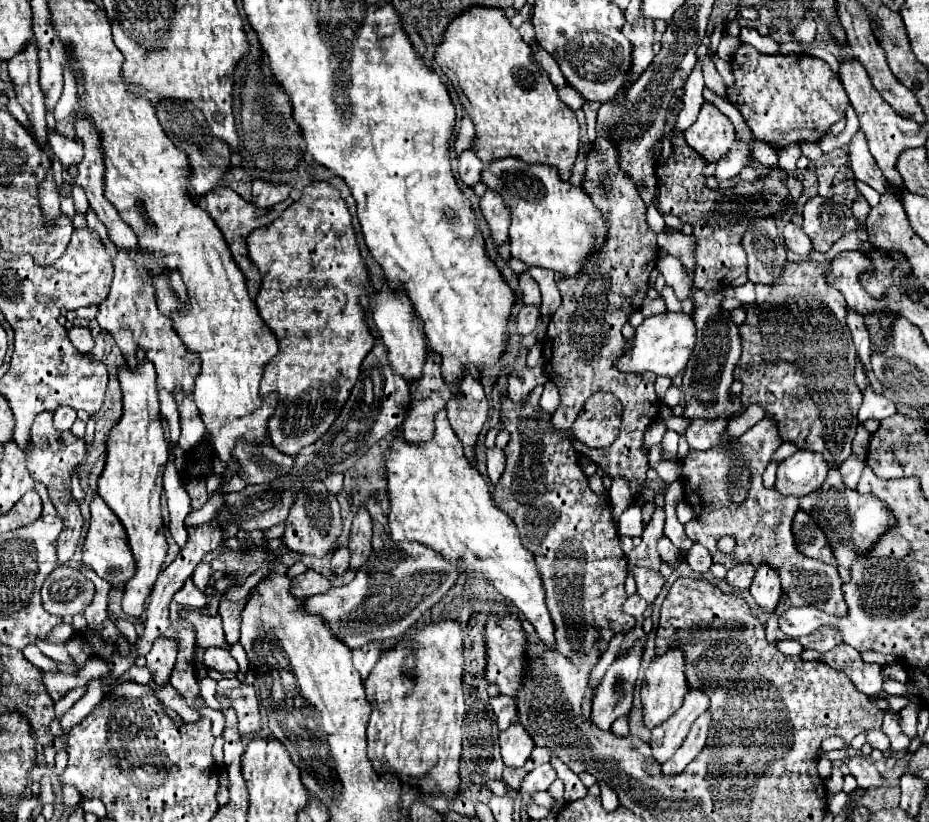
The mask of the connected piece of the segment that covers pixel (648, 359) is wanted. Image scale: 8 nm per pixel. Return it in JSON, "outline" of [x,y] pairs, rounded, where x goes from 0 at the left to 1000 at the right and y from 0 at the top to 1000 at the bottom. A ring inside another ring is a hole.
{"outline":[[[719,380],[719,382],[700,384],[685,399],[685,411],[676,416],[676,423],[663,445],[670,453],[695,453],[698,450],[698,453],[704,453],[706,457],[726,460],[738,448],[743,428],[747,426],[747,414],[749,414],[749,399],[741,382]]]}

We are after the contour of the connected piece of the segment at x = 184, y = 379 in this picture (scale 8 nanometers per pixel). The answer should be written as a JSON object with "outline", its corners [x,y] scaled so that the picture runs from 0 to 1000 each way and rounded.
{"outline":[[[151,297],[149,302],[144,302],[144,311],[140,311],[140,307],[125,307],[121,316],[121,350],[116,363],[108,370],[103,392],[108,394],[108,399],[114,399],[123,409],[140,445],[146,445],[146,421],[157,426],[157,436],[166,440],[170,453],[170,472],[187,477],[189,470],[196,470],[200,477],[207,477],[209,460],[215,453],[213,431],[205,428],[200,418],[196,418],[192,404],[187,404],[187,394],[183,394],[183,384],[174,384],[174,380],[170,380],[170,365],[166,365],[166,345],[161,345],[161,326],[157,326],[157,316],[159,307],[155,307]]]}

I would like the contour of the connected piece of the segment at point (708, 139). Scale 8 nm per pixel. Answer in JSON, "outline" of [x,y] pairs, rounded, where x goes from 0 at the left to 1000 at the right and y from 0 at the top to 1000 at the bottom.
{"outline":[[[766,124],[756,127],[751,146],[736,161],[736,165],[741,178],[760,197],[773,197],[792,170],[786,146]]]}

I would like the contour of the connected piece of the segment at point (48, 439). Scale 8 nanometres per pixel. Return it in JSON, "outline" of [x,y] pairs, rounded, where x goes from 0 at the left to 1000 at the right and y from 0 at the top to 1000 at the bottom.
{"outline":[[[43,501],[37,509],[37,516],[32,521],[32,545],[28,550],[28,562],[30,562],[30,574],[37,584],[50,589],[52,601],[56,613],[60,616],[62,625],[69,633],[69,645],[62,655],[62,679],[65,686],[69,686],[71,681],[78,679],[84,655],[86,655],[86,645],[88,645],[88,625],[84,618],[84,611],[78,603],[78,594],[75,594],[75,584],[80,577],[80,569],[90,560],[93,545],[90,545],[90,535],[78,530],[78,526],[62,526],[56,516],[56,501]]]}

